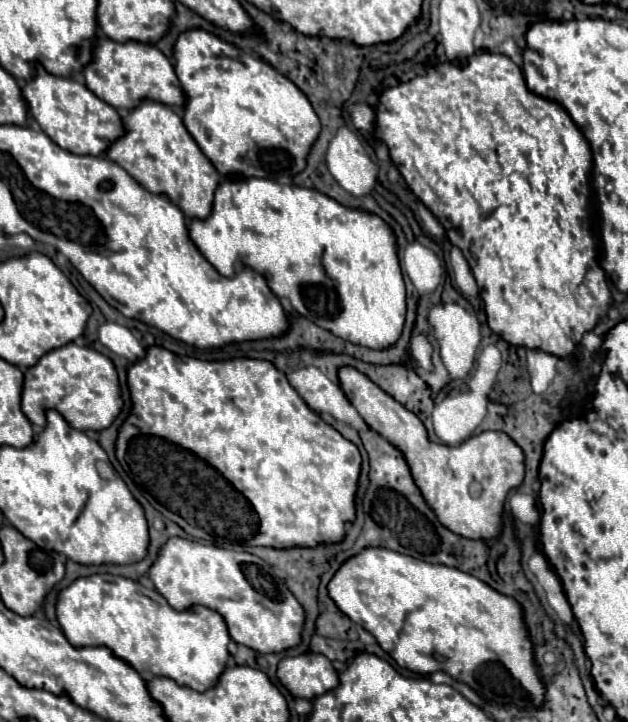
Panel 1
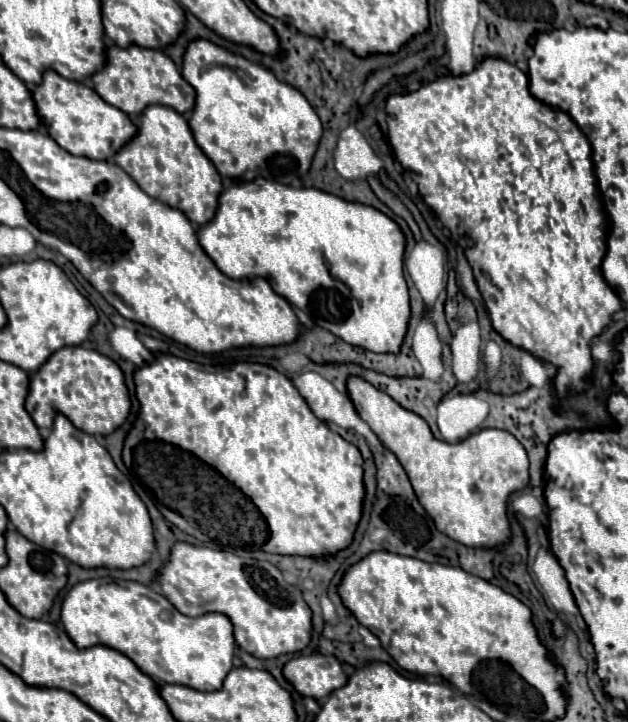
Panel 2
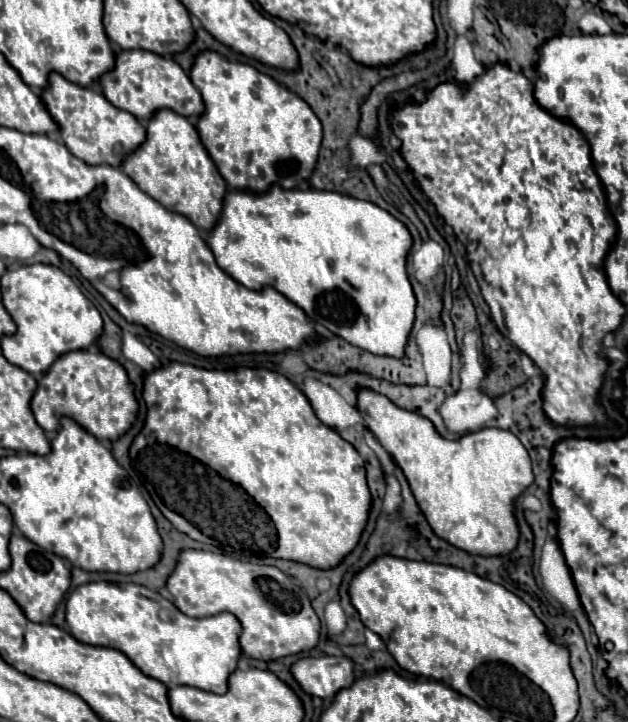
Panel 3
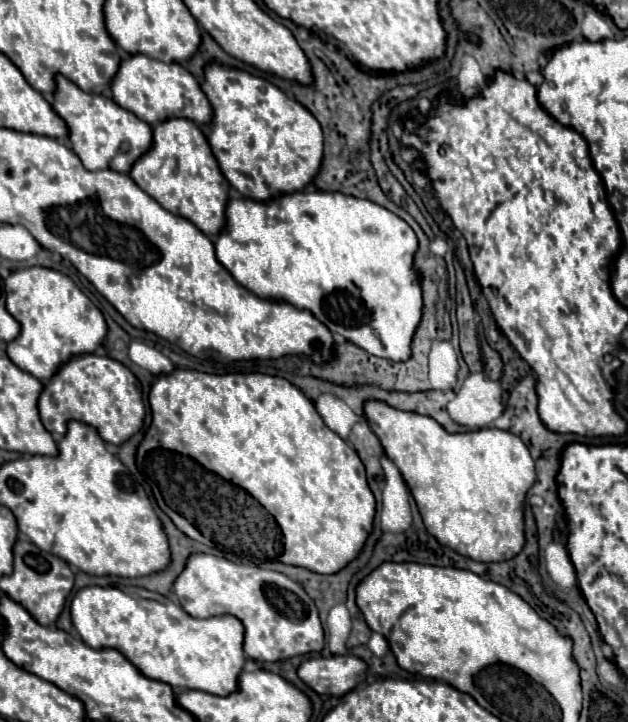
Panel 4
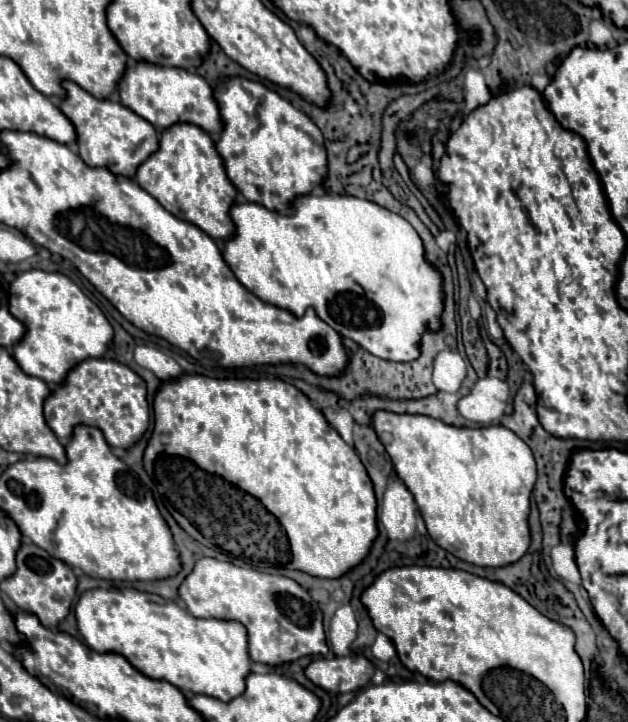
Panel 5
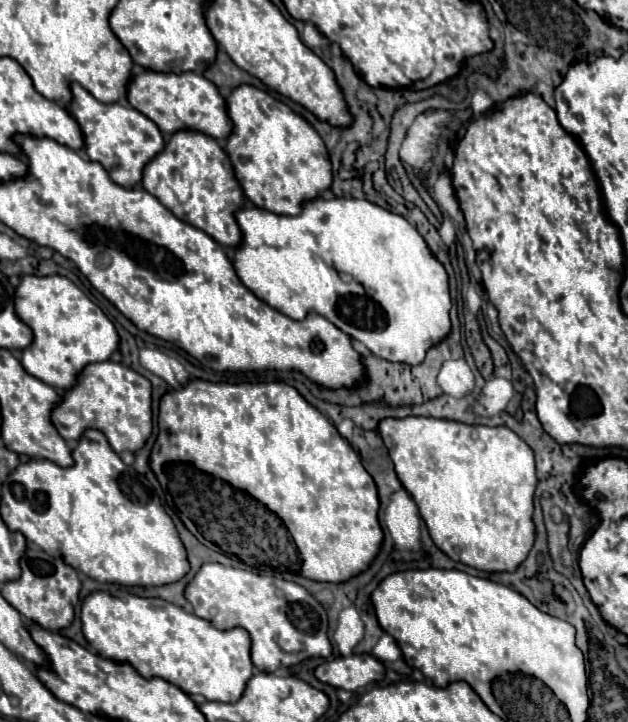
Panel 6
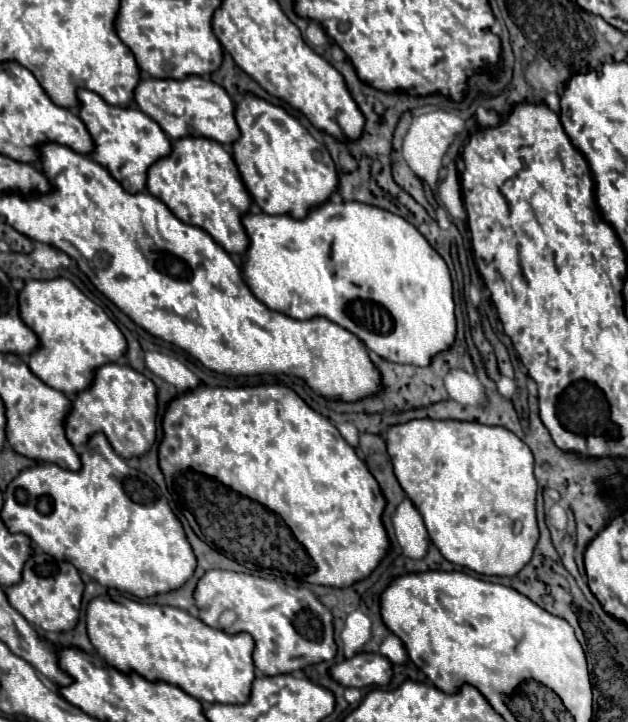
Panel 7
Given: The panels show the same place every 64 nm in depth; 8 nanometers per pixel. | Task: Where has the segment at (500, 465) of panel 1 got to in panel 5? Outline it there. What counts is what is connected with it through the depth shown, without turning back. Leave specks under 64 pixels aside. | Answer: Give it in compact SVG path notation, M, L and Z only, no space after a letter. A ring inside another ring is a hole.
M378 410L372 416L372 428L384 444L394 470L412 492L418 510L426 522L428 534L456 558L476 566L506 566L524 556L530 546L528 514L530 492L536 482L534 456L526 444L504 426L456 428L436 418L420 414L396 414Z

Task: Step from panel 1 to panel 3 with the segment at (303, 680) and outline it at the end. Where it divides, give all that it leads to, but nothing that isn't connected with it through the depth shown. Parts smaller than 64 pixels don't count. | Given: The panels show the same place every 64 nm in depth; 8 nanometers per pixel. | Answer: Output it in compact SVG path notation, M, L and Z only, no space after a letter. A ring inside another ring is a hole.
M308 656L308 658L300 658L292 664L290 672L306 694L318 696L318 698L332 698L338 690L348 688L354 682L352 662L346 656L316 656L316 658Z

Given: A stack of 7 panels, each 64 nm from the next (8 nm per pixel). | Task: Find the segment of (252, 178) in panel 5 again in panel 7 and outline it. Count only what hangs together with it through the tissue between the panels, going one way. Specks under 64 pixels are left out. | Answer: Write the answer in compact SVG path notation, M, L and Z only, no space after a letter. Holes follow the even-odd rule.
M250 92L244 94L240 102L236 102L234 116L236 116L236 122L240 128L240 138L236 142L232 142L232 156L240 170L240 176L244 180L248 194L260 206L262 212L304 218L312 206L328 200L328 196L338 186L338 174L336 174L334 162L332 162L326 146L322 146L298 118L290 116L282 106L276 106Z

